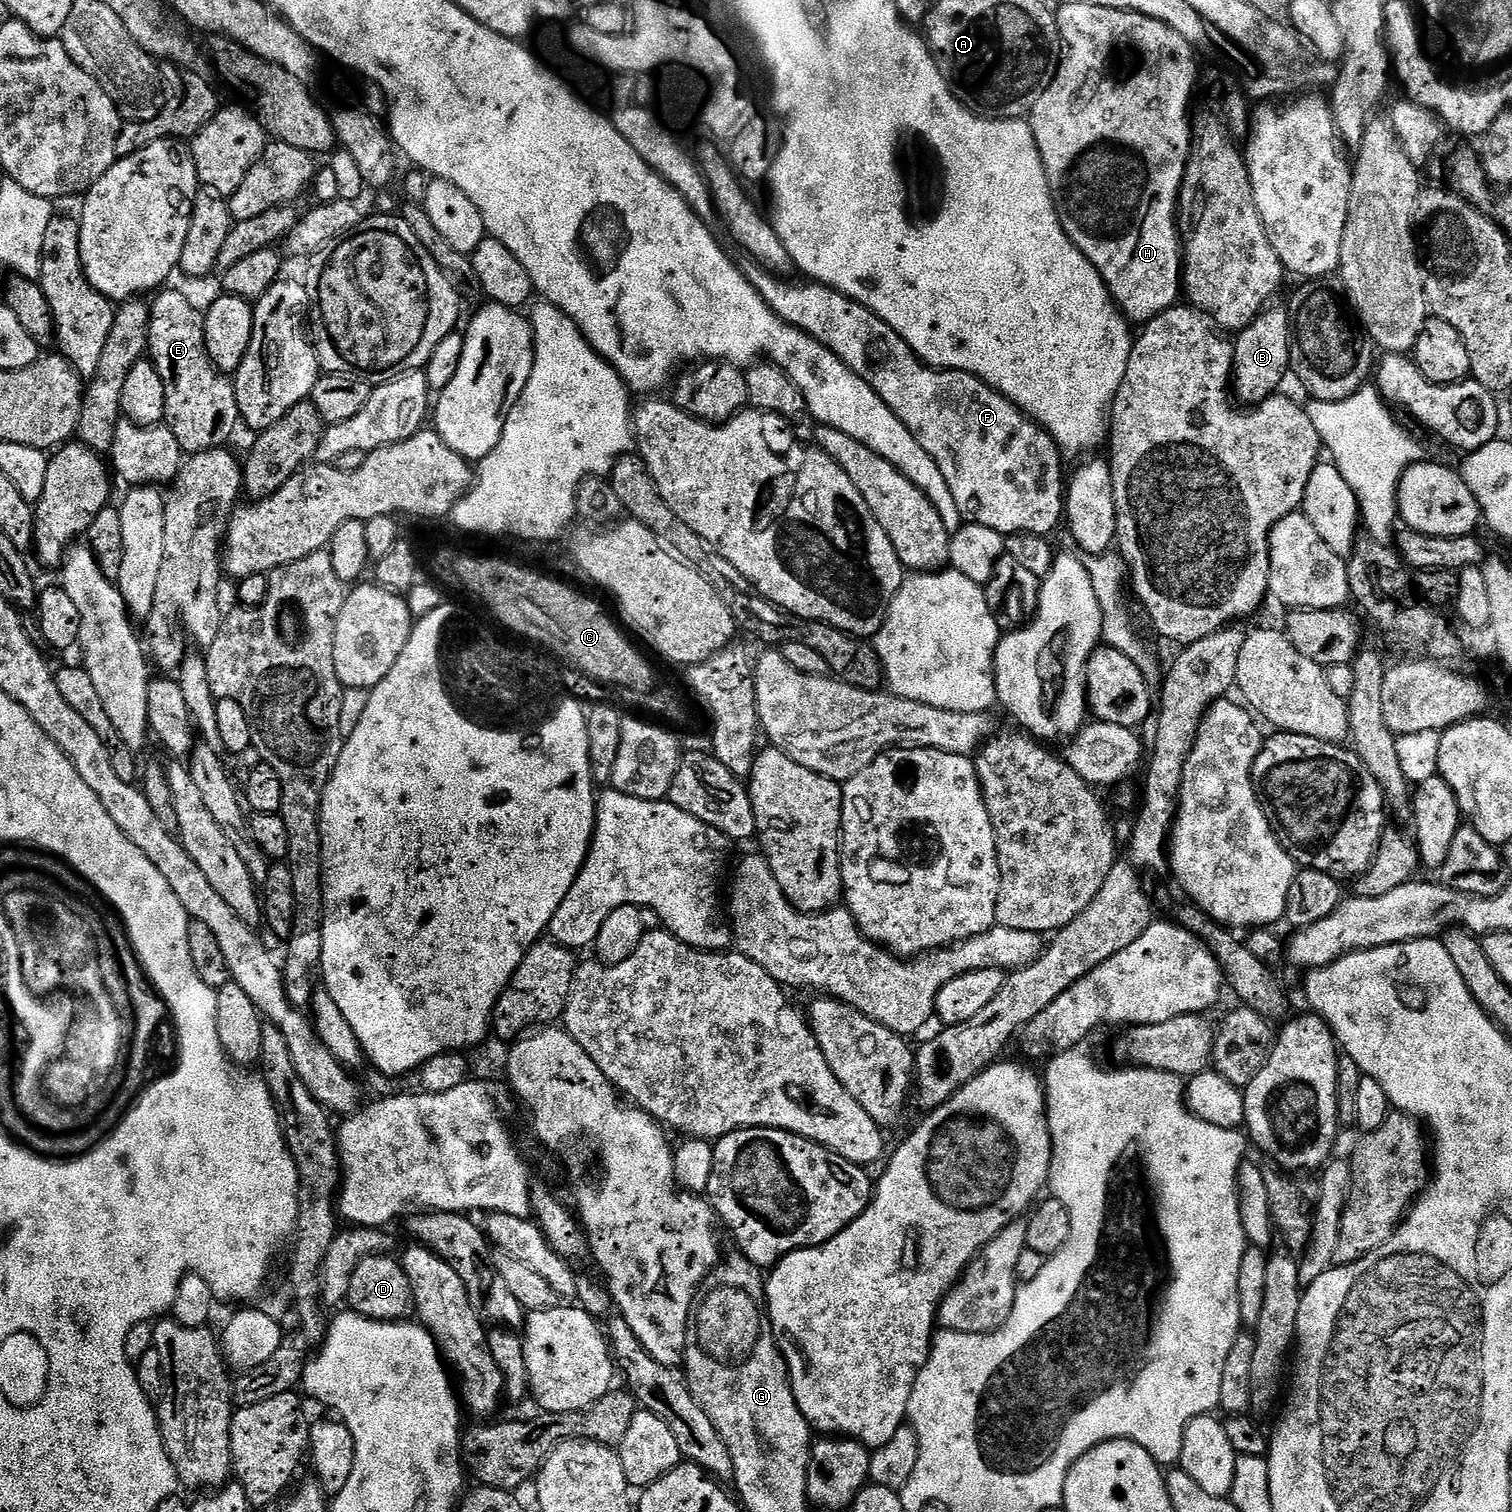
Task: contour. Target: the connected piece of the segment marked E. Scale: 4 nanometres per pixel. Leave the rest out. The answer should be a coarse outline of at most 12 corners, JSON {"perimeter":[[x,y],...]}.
{"perimeter":[[180,292],[151,301],[148,350],[185,454],[225,447],[236,385]]}

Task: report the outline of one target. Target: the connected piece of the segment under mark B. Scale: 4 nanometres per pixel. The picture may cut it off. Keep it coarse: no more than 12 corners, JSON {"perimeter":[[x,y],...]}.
{"perimeter":[[1287,307],[1235,333],[1231,391],[1241,405],[1277,395],[1289,375]]}

